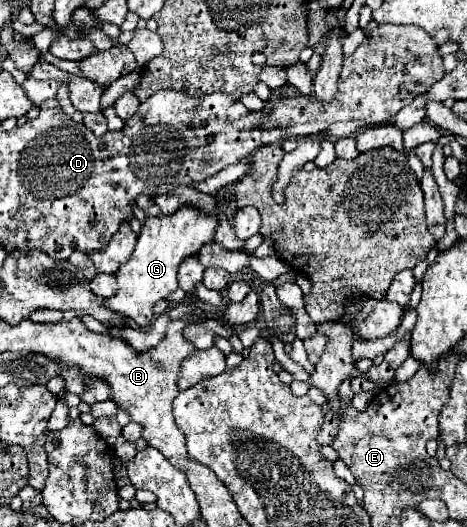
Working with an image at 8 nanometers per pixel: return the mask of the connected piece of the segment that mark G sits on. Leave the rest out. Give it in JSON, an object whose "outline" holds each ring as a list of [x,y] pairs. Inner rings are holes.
{"outline":[[[181,205],[177,213],[169,217],[149,217],[143,223],[135,251],[117,271],[119,289],[113,297],[105,299],[105,305],[117,313],[125,313],[135,319],[141,329],[147,329],[155,315],[153,305],[163,299],[167,293],[177,289],[177,267],[183,259],[193,257],[201,251],[203,245],[215,241],[217,231],[217,213],[203,213],[193,205]]]}

